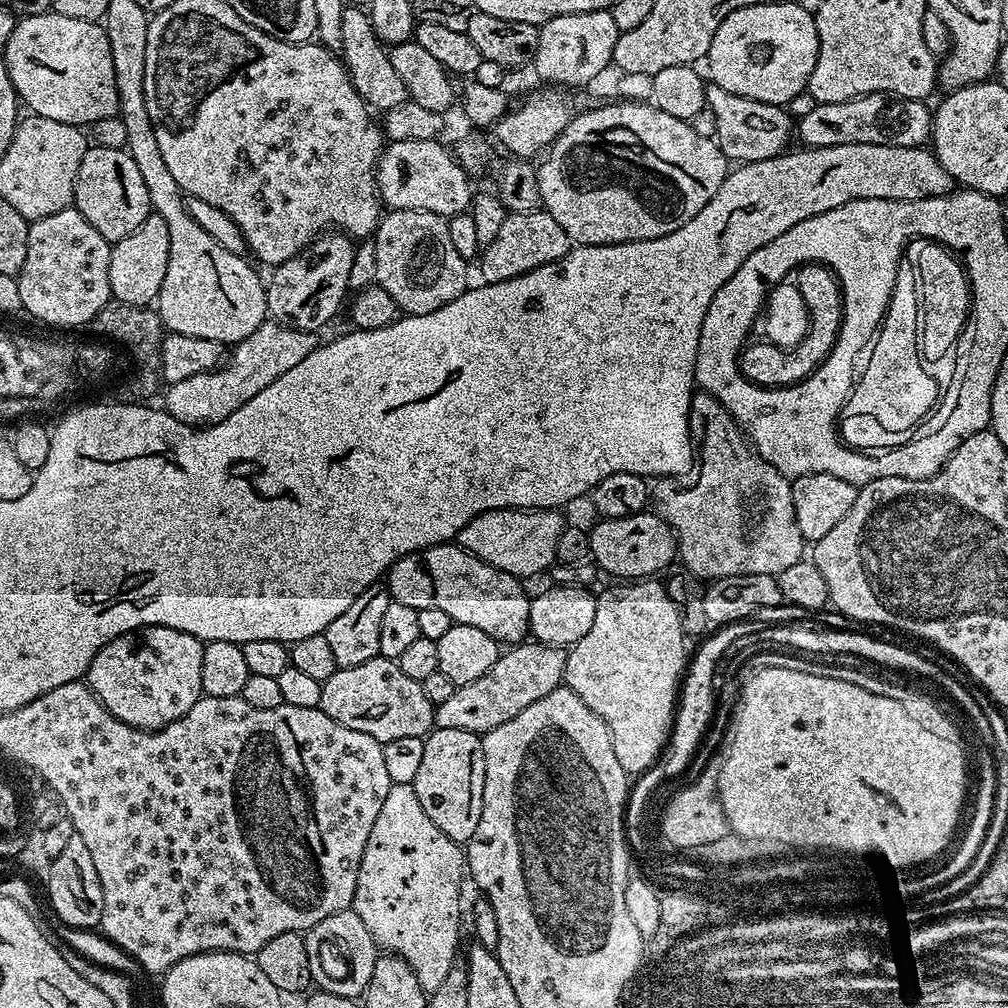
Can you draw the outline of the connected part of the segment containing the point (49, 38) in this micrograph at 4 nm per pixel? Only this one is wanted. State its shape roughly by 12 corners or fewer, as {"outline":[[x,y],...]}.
{"outline":[[17,19],[2,59],[23,107],[119,113],[103,23]]}

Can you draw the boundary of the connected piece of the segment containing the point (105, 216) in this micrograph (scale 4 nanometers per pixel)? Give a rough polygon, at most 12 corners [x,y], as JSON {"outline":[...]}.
{"outline":[[90,146],[74,206],[110,242],[152,212],[127,150]]}

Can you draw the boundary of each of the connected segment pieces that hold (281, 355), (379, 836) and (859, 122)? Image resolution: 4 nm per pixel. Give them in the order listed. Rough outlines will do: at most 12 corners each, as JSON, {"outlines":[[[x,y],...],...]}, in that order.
{"outlines":[[[262,323],[213,372],[167,385],[166,410],[216,424],[317,346]],[[393,784],[351,911],[431,994],[457,967],[466,852]],[[886,92],[813,103],[798,140],[925,147],[933,109]]]}

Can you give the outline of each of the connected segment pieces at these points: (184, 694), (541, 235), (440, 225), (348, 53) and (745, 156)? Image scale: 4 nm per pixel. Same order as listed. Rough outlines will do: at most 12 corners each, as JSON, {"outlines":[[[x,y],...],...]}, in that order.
{"outlines":[[[166,626],[114,638],[86,683],[157,732],[204,695],[198,638]],[[508,212],[479,253],[486,284],[562,258],[573,242],[549,212]],[[381,215],[375,283],[401,313],[469,287],[445,217]],[[363,7],[342,14],[344,61],[369,109],[409,99]],[[709,83],[715,142],[730,162],[783,156],[787,107]]]}

